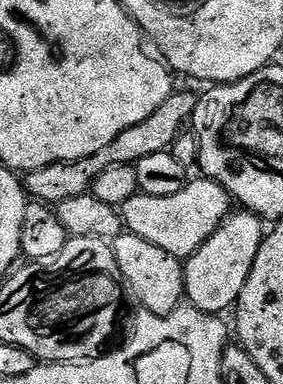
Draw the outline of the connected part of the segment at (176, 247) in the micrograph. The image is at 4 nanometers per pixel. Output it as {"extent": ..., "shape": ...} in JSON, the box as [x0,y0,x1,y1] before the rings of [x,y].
{"extent":[119,177,234,261],"shape":[[[207,177],[199,178],[193,178],[186,185],[186,189],[174,193],[174,197],[150,197],[143,193],[130,197],[130,201],[126,201],[123,207],[119,208],[127,234],[142,237],[142,241],[150,241],[150,245],[166,249],[166,253],[170,253],[175,259],[187,261],[195,251],[202,249],[202,245],[206,245],[206,241],[210,241],[212,234],[224,224],[234,207],[234,200],[224,186]]]}

